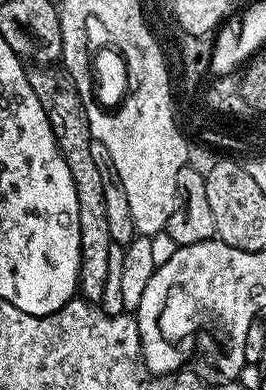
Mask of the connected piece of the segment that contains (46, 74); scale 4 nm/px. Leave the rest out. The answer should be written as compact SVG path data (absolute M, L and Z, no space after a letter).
M34 65L27 70L26 76L32 85L32 93L36 93L40 105L44 105L44 113L48 113L48 125L52 125L58 151L64 157L72 173L72 181L76 185L76 201L80 207L80 249L82 250L78 291L86 302L98 305L104 297L104 285L107 284L108 253L112 242L108 233L108 212L104 210L104 181L92 157L94 140L90 137L88 117L84 113L80 93L74 83L67 81L61 74L58 76L54 70L55 68L50 65Z

